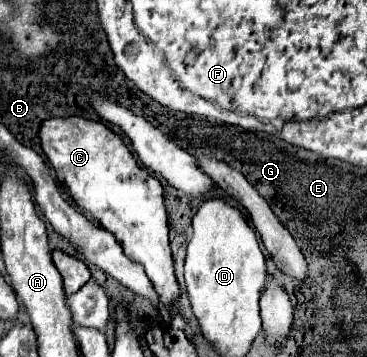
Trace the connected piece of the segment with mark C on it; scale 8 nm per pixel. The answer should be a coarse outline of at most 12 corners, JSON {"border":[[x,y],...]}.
{"border":[[82,117],[42,123],[64,191],[144,267],[170,327],[182,291],[164,189]]}

